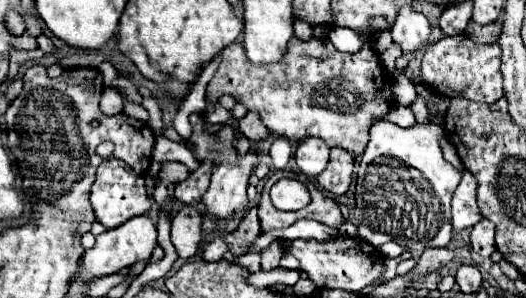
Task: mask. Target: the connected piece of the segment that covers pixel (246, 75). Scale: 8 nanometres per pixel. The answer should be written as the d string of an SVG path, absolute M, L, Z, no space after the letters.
M293 36L279 63L253 65L241 41L237 41L221 51L221 63L206 89L210 104L205 119L211 124L220 124L216 101L221 95L233 95L243 101L247 109L259 111L263 125L275 135L295 141L307 135L321 137L329 147L341 147L351 155L361 155L369 141L369 127L383 119L393 105L391 77L385 73L379 55L371 51L369 43L365 43L363 51L349 55L337 51L329 41L313 38L299 41Z

